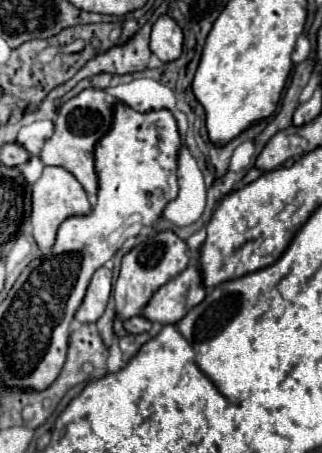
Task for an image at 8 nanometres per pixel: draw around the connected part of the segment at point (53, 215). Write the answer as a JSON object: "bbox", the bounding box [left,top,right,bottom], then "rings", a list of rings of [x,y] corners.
{"bbox":[32,167,92,251],"rings":[[[44,167],[40,179],[34,183],[32,189],[32,231],[38,247],[42,251],[52,249],[58,225],[66,219],[72,217],[74,213],[90,213],[92,205],[88,203],[88,195],[82,189],[82,185],[76,181],[76,177],[66,171],[64,167]]]}

